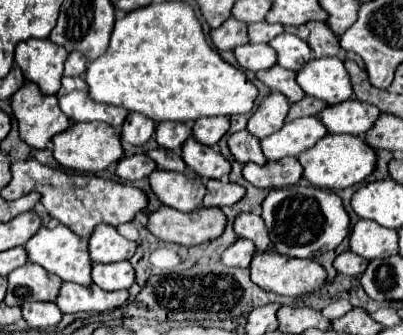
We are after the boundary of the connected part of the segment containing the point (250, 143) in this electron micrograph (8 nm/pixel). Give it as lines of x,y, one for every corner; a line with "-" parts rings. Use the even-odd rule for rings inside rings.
241,130
241,132
235,132
229,136
229,150
231,154
239,160
239,162
255,162
255,164
265,164
267,158
263,156
261,152
261,146
259,146
259,138
251,136
247,130

